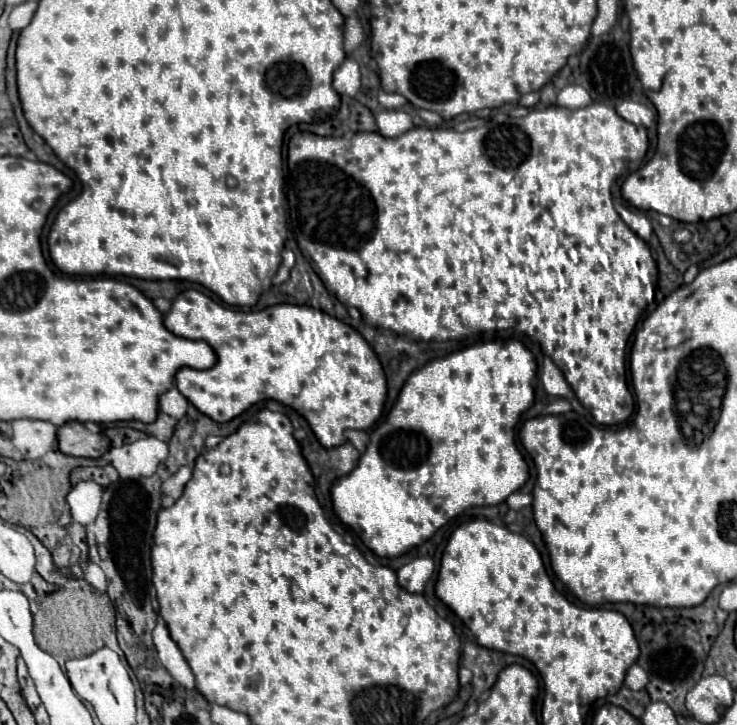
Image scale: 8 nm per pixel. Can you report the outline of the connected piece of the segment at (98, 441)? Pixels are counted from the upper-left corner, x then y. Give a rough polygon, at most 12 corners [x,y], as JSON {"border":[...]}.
{"border":[[82,423],[58,427],[64,455],[98,459],[110,439],[90,433]]}

